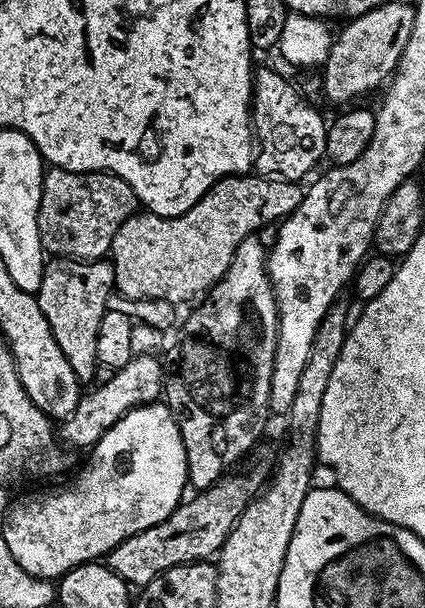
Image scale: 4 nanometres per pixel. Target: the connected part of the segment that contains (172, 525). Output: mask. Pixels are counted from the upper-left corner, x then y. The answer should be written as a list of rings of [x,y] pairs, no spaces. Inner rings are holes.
[[[251,465],[244,473],[232,472],[219,478],[215,484],[188,496],[161,523],[145,527],[137,535],[129,535],[117,547],[108,551],[105,563],[131,587],[149,584],[157,575],[169,571],[169,567],[188,565],[190,561],[206,561],[214,558],[223,548],[229,531],[245,511],[245,507],[268,484],[269,469],[263,465]]]

